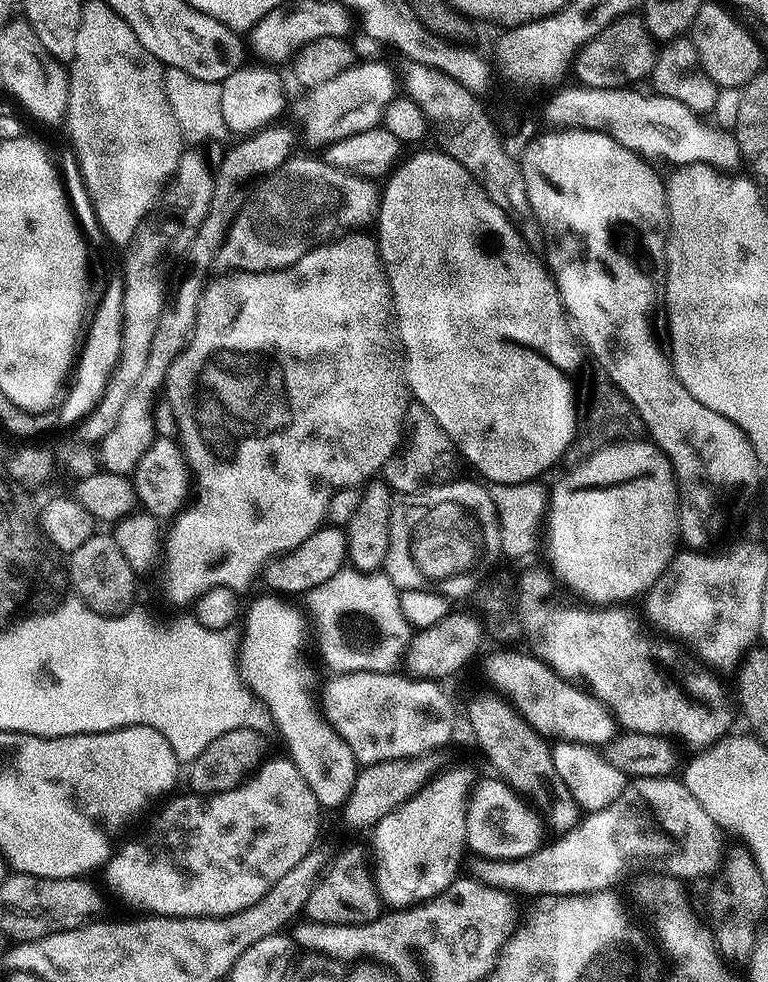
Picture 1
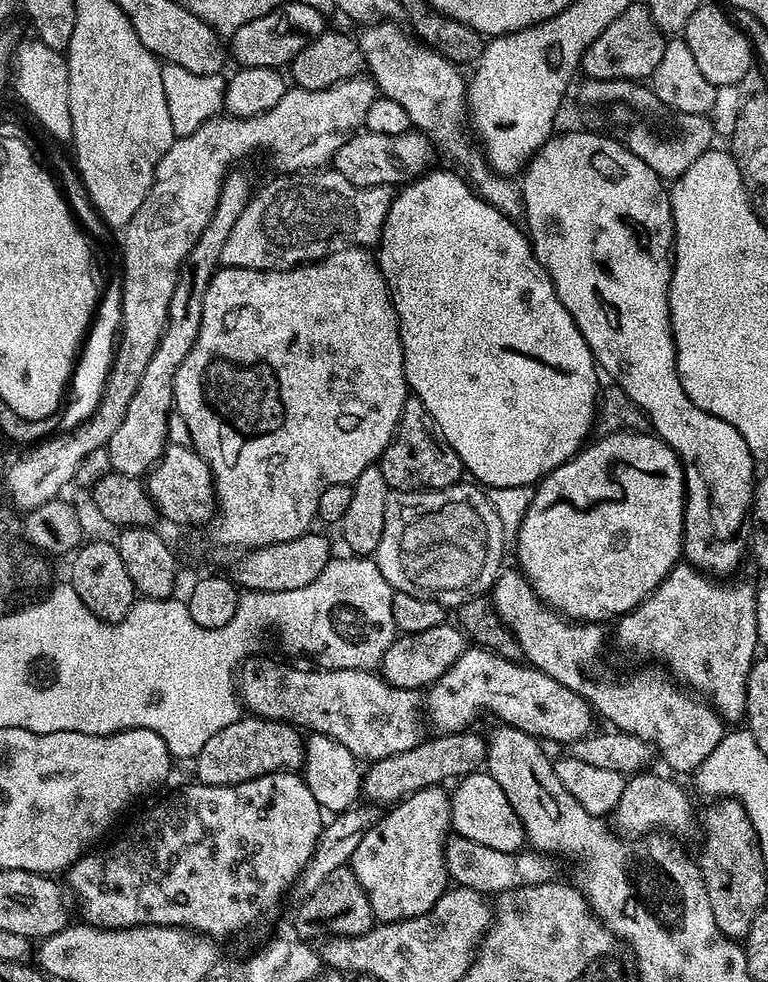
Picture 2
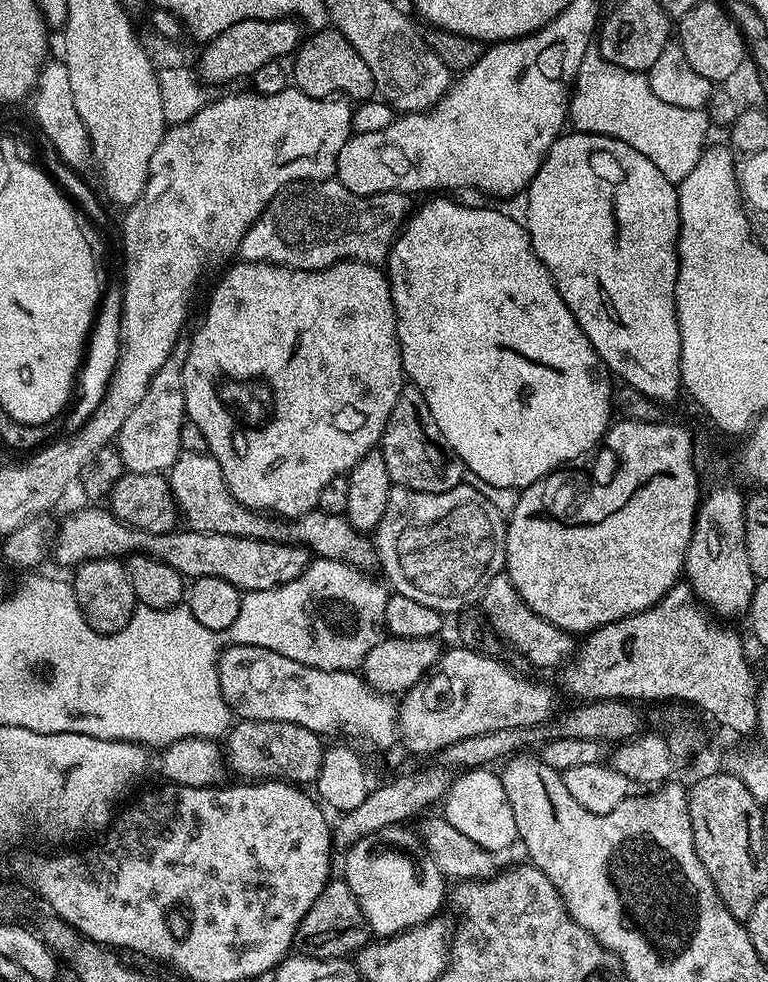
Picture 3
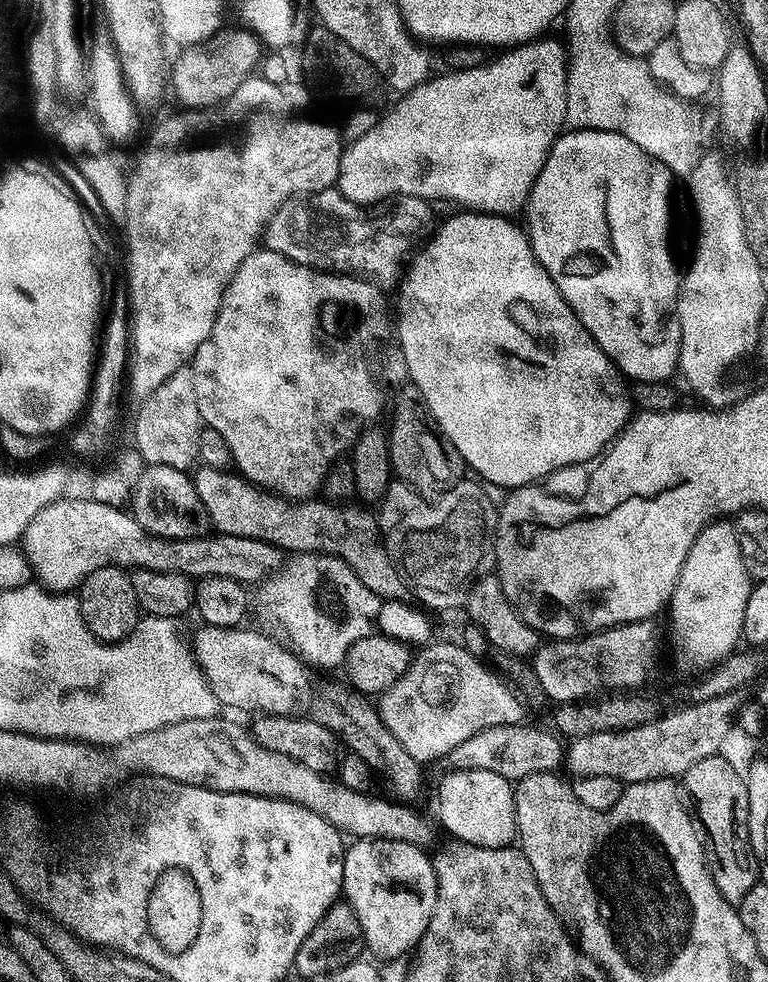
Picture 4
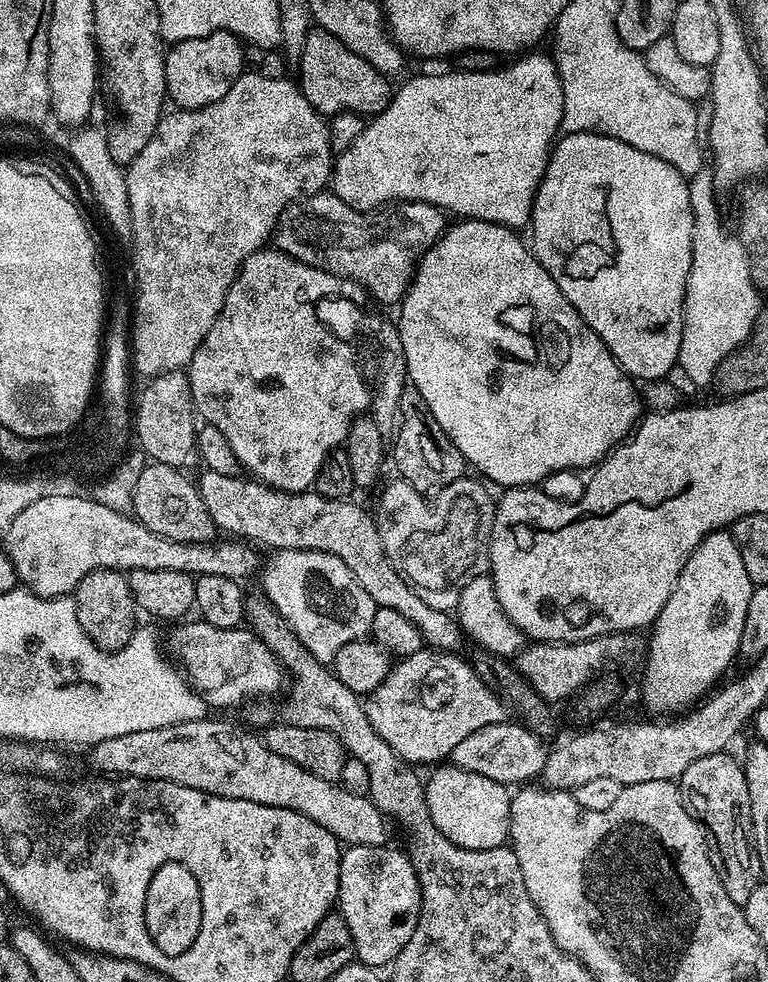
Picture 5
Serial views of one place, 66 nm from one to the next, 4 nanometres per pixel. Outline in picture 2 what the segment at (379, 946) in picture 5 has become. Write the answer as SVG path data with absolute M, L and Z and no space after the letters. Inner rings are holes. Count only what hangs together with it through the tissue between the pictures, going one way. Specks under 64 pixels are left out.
M433 786L404 797L381 815L354 850L350 867L358 882L362 882L362 890L366 890L377 921L405 920L426 914L426 910L430 910L430 906L434 906L434 902L438 902L440 895L449 887L450 877L444 865L444 841L452 828L452 798L444 790L443 787Z

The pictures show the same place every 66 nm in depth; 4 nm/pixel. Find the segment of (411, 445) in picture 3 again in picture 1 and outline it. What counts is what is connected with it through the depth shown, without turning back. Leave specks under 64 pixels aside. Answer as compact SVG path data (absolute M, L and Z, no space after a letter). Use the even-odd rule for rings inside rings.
M415 402L409 403L404 415L404 435L382 469L382 479L393 493L421 492L437 484L446 484L457 479L456 467L462 464L462 457L456 450L456 444L438 426L434 414L426 410L426 406Z

